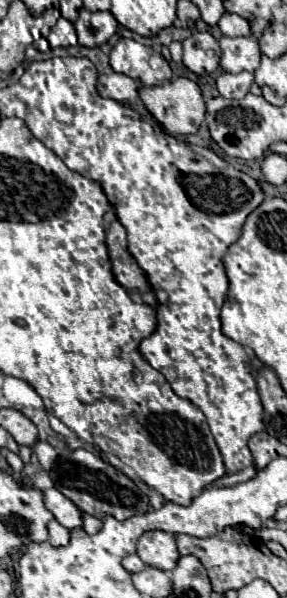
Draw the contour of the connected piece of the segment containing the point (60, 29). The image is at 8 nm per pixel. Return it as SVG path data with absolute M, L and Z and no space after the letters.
M60 17L51 29L47 40L52 48L78 45L78 38L72 22Z

